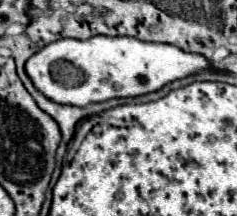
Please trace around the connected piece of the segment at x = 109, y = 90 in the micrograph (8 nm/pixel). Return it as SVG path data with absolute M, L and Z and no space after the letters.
M96 35L86 41L60 39L58 43L50 43L42 47L38 55L32 55L24 69L34 87L50 101L84 107L114 97L136 97L158 91L174 79L210 69L210 63L202 55L186 53L164 43L146 43L134 37Z

